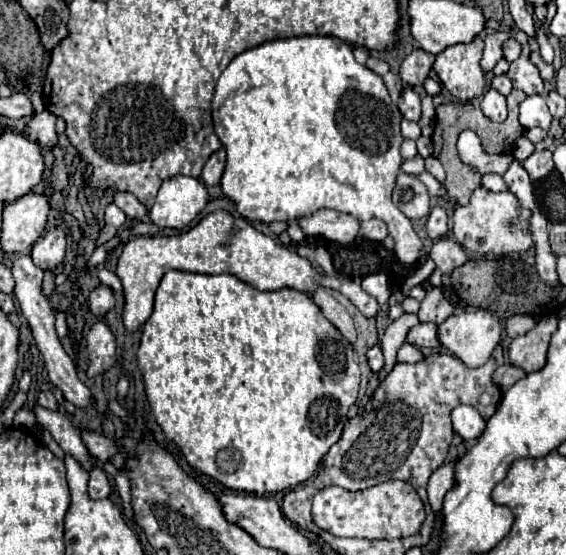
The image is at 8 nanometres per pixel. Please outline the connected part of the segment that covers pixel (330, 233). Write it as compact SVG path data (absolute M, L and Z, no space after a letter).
M319 210L309 218L301 218L299 226L307 236L323 236L331 242L351 244L361 228L361 222L337 210Z

